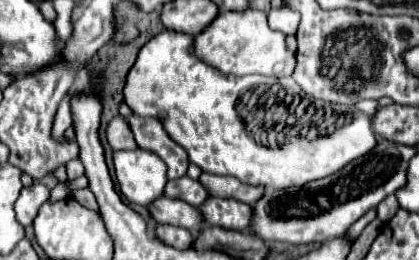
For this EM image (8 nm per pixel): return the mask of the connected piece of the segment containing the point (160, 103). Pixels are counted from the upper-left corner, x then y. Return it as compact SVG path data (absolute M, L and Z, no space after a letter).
M163 30L139 50L125 78L123 96L133 114L157 118L173 142L185 148L189 162L197 164L203 172L233 176L249 186L289 188L331 176L351 160L375 148L377 138L371 130L371 120L357 108L309 98L291 76L225 76L191 52L193 36Z

